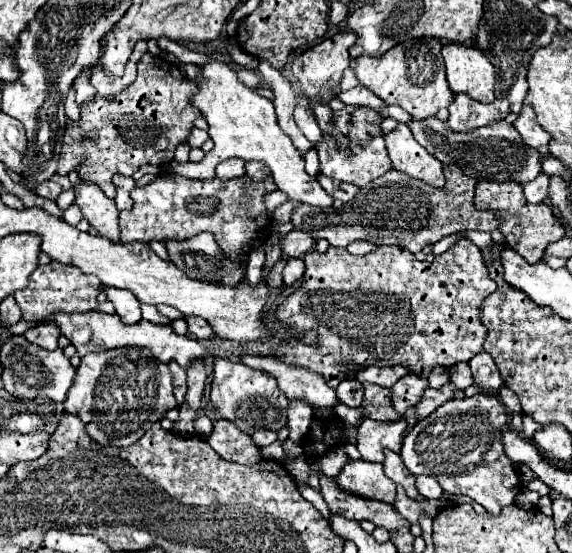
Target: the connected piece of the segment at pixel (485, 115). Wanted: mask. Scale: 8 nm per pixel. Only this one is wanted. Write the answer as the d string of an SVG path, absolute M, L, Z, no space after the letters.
M458 94L456 100L448 106L448 110L448 126L454 132L472 132L492 122L504 120L510 114L510 102L498 98L490 104L482 104L472 100L468 94Z

